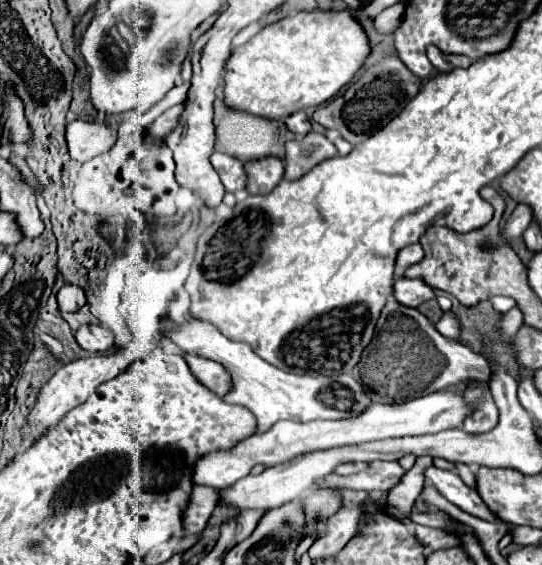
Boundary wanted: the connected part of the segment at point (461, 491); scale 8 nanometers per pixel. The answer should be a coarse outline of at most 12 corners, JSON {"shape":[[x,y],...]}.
{"shape":[[431,465],[425,477],[441,495],[485,521],[499,521],[455,471]]}

